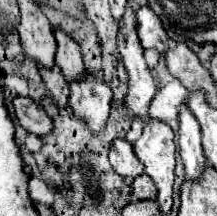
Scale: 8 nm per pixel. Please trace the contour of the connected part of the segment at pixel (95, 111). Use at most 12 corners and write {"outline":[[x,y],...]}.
{"outline":[[93,79],[71,83],[69,111],[99,133],[111,89]]}

